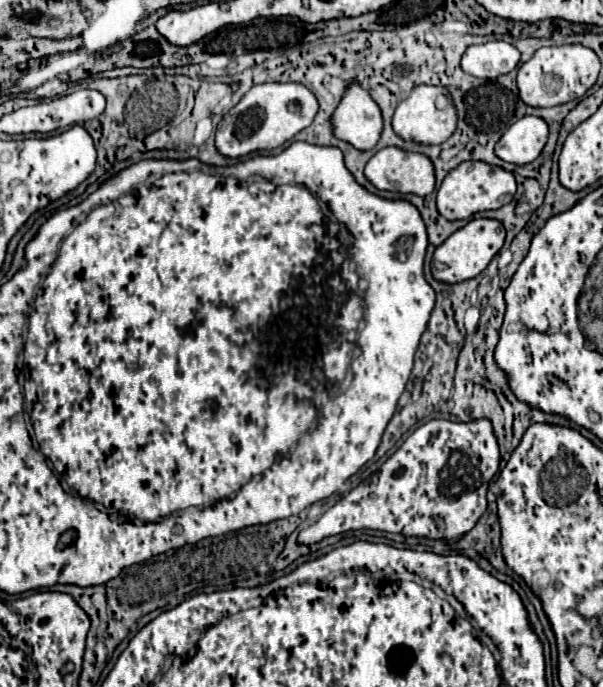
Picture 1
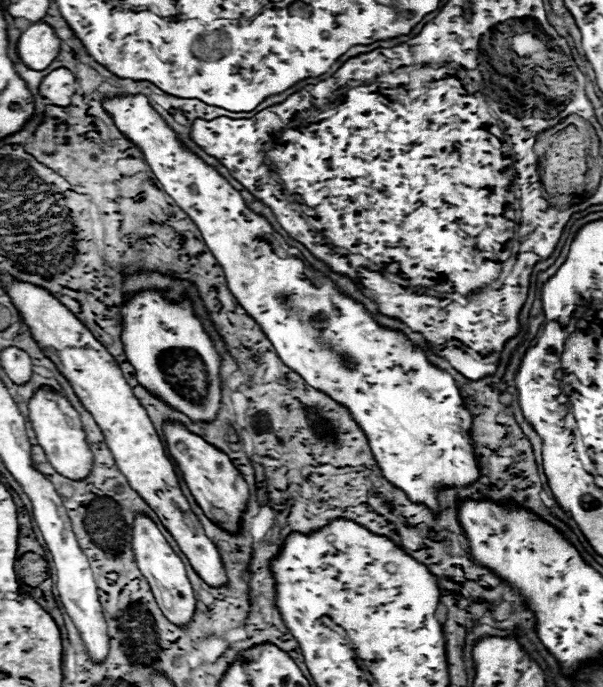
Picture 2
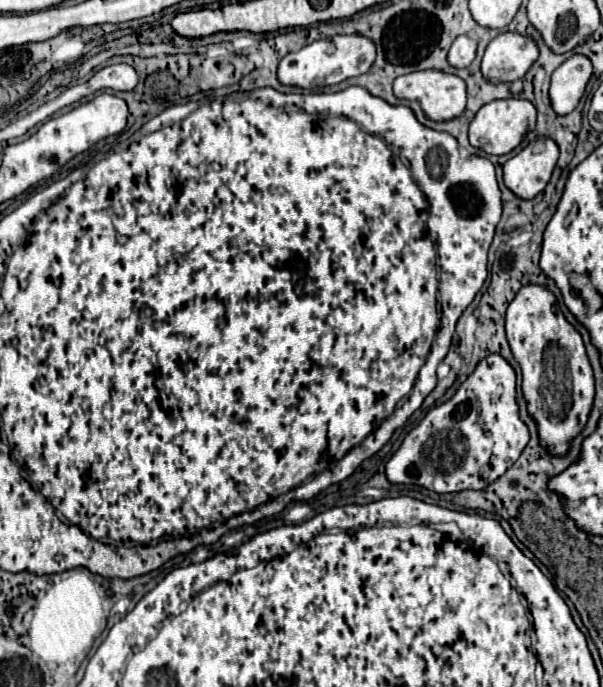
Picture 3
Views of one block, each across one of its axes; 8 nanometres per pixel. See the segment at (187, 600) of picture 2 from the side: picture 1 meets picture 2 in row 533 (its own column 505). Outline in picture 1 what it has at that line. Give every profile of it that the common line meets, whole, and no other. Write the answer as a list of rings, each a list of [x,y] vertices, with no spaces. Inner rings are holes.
[[[524,116],[498,140],[496,154],[512,164],[534,162],[548,140],[548,124],[540,116]]]

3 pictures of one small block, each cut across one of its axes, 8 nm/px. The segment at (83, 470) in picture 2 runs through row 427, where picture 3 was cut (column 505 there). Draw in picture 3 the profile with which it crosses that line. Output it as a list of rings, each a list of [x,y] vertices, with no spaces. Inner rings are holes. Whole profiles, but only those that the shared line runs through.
[[[502,32],[484,52],[482,74],[492,84],[514,82],[530,70],[530,66],[538,60],[538,54],[534,38],[518,32]]]

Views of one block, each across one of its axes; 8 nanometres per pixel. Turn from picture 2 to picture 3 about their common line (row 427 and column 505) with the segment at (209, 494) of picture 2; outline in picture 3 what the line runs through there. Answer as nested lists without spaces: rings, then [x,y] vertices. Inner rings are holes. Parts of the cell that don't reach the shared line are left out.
[[[536,138],[532,140],[526,148],[522,148],[514,158],[510,158],[506,164],[504,164],[504,184],[520,198],[534,198],[538,192],[544,190],[544,186],[548,184],[550,176],[552,176],[552,170],[556,166],[556,160],[558,160],[558,148],[556,148],[556,142],[552,138]]]

